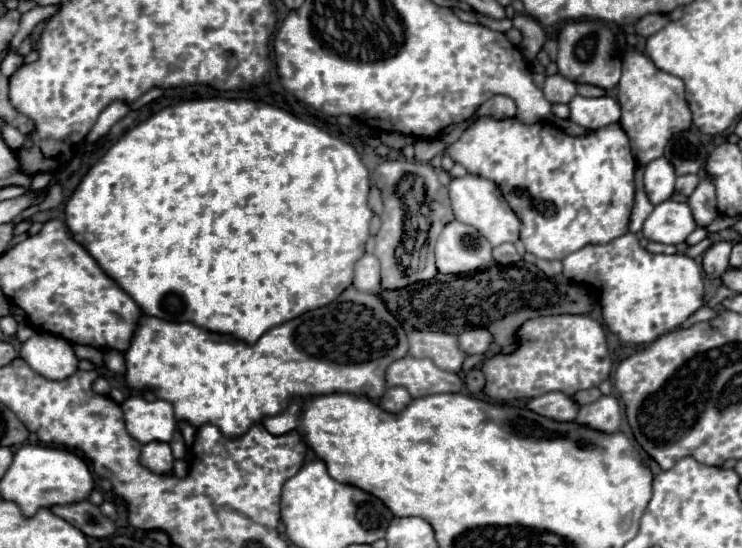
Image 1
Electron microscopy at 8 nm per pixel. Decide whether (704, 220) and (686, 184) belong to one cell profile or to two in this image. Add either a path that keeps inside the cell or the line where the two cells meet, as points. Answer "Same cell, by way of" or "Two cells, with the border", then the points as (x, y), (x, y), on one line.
Two cells, with the border (687, 197), (690, 197), (694, 193), (694, 190), (696, 190), (696, 188), (698, 187), (699, 181), (701, 180), (701, 174)

